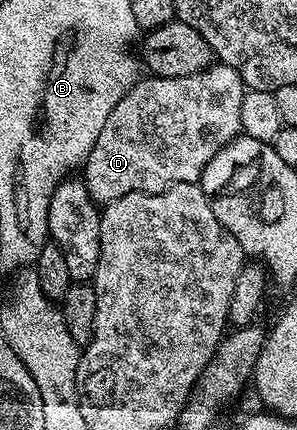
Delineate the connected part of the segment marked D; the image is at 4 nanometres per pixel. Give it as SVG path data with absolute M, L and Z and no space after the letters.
M212 65L189 77L140 78L129 93L117 101L113 113L109 113L109 121L105 121L101 134L97 136L97 145L93 145L82 168L81 178L96 204L113 203L134 191L157 195L178 183L198 184L205 165L209 165L215 154L240 134L244 90L242 75L224 65Z

